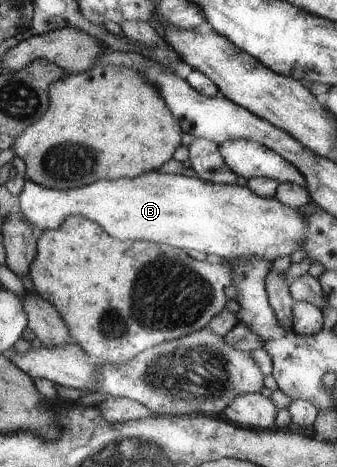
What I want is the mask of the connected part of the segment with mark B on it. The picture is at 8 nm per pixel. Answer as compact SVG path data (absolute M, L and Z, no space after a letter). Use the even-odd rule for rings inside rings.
M159 170L141 174L135 180L101 180L91 186L68 190L44 188L27 180L18 195L19 207L16 211L27 220L27 224L31 224L37 236L45 230L61 228L63 220L67 220L69 216L83 214L86 220L97 222L109 236L117 240L157 242L185 252L197 250L207 255L215 254L223 263L229 264L239 258L251 256L263 256L269 262L274 262L279 256L291 256L301 248L301 240L307 232L302 208L289 208L276 198L257 196L249 188L236 184L211 184L199 178L188 178L183 174L163 174Z

